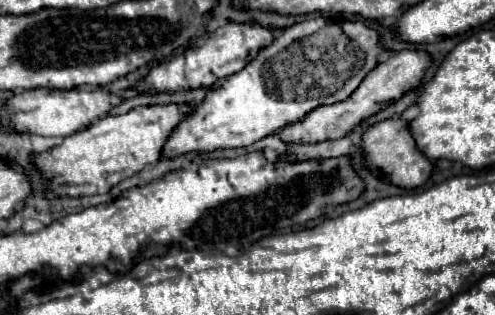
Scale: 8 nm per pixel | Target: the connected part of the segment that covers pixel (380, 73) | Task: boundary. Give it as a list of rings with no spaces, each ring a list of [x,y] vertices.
[[[403,49],[403,51],[387,57],[363,79],[363,83],[357,87],[357,91],[347,101],[313,109],[301,123],[287,125],[285,129],[281,129],[279,131],[281,139],[287,141],[287,143],[299,143],[299,141],[303,141],[303,143],[321,143],[325,139],[341,139],[341,137],[349,135],[367,117],[379,113],[381,107],[387,107],[389,103],[401,99],[411,89],[419,87],[421,81],[423,81],[425,71],[431,65],[431,61],[433,59],[427,51],[417,51],[417,49]]]

